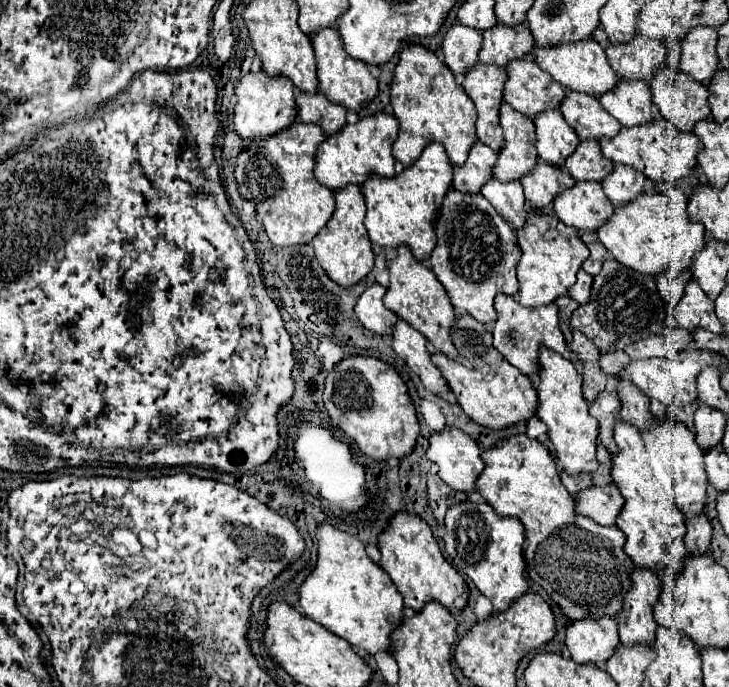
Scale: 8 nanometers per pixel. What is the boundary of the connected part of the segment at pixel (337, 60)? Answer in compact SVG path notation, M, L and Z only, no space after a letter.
M323 29L313 39L313 49L317 57L317 77L319 77L319 93L323 93L331 103L341 105L349 111L359 113L367 103L371 103L377 95L377 79L369 73L365 63L357 63L349 59L343 49L343 43L335 29Z

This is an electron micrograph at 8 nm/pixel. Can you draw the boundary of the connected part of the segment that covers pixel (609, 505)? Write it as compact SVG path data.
M615 485L585 489L575 499L577 499L577 513L591 517L593 521L605 527L615 527L617 515L621 513L621 507L625 503L621 491Z

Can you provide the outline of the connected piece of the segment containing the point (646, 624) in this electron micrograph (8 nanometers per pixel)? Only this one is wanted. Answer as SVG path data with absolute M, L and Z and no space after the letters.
M637 571L631 575L633 591L625 595L625 607L617 617L621 645L653 645L657 623L653 619L653 605L659 601L661 583L653 571Z

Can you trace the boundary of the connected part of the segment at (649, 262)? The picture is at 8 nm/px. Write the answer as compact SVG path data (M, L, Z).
M643 193L641 199L635 199L629 203L629 207L617 207L613 219L605 223L601 231L597 231L597 237L621 265L653 277L663 271L675 271L677 275L691 271L695 253L705 247L705 227L689 219L685 199L681 199L677 205L669 201L665 193Z

